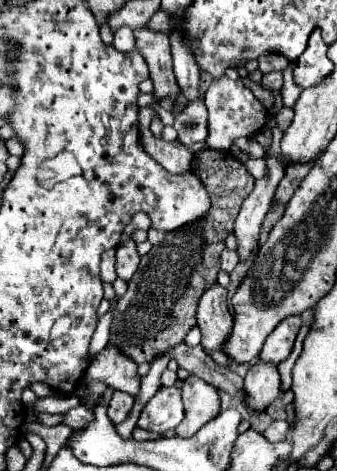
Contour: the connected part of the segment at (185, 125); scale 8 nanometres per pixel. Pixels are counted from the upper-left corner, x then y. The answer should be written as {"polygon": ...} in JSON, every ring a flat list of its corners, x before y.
{"polygon":[[202,73,200,75,200,95,198,95,198,99,188,103,188,107,174,121,174,129,178,131,178,141,184,143,184,145,200,143,208,135,208,129,206,129,208,109,204,105,204,93,206,93,210,83,212,83,212,77,208,73]]}

